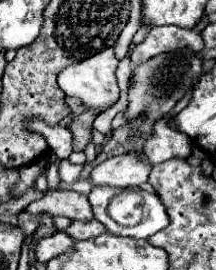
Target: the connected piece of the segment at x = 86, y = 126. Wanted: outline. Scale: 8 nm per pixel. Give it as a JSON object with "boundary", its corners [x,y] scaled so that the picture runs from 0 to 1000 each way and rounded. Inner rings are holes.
{"boundary":[[[306,359],[306,389],[333,433],[333,448],[315,456],[315,478],[333,493],[333,559],[389,559],[426,515],[426,456],[463,426],[463,411],[389,396],[352,359]]]}

